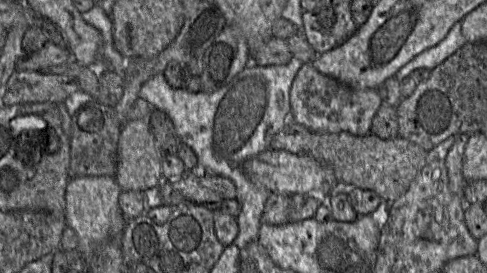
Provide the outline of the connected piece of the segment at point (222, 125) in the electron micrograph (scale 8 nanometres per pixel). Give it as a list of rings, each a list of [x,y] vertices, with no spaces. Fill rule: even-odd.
[[[293,57],[284,65],[261,66],[249,64],[228,84],[214,92],[189,92],[186,88],[171,87],[160,72],[148,79],[139,91],[139,98],[146,100],[152,108],[166,112],[171,118],[182,143],[187,144],[197,155],[202,173],[214,173],[230,179],[236,186],[236,200],[241,204],[241,211],[236,217],[239,232],[235,240],[243,234],[245,219],[250,215],[262,214],[270,192],[263,186],[253,183],[244,173],[243,163],[270,149],[272,138],[291,120],[290,90],[293,80],[304,62]]]

